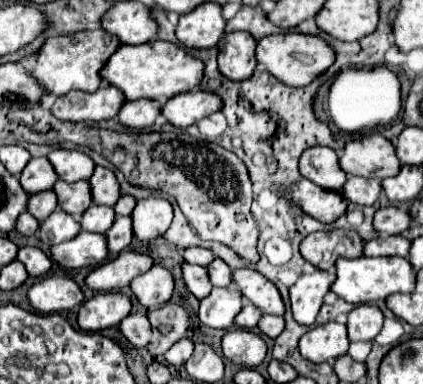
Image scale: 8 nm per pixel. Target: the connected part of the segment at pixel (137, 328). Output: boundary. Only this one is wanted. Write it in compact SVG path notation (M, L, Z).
M130 314L120 322L118 328L124 338L136 348L144 348L150 340L150 322L146 314Z

